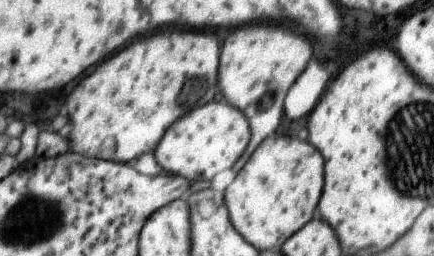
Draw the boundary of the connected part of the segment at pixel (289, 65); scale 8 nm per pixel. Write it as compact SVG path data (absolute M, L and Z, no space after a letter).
M251 24L251 26L241 26L233 32L235 34L231 44L227 44L225 50L221 50L219 82L220 98L231 103L248 118L249 142L245 146L245 158L241 158L237 166L230 168L236 175L259 143L264 138L271 137L275 128L279 126L283 116L281 104L285 92L309 62L311 48L305 38L285 30L283 26Z

